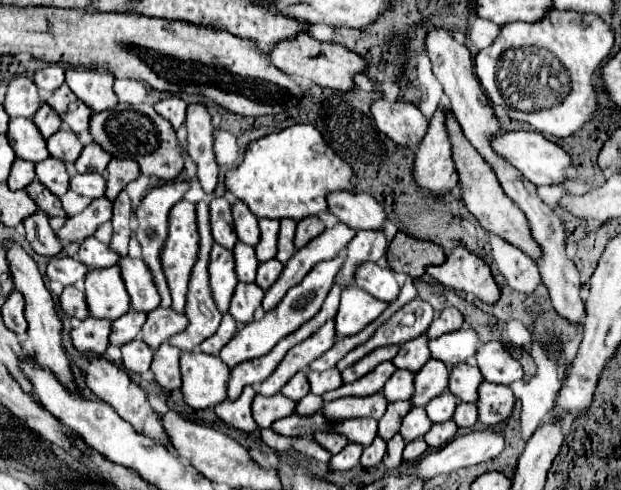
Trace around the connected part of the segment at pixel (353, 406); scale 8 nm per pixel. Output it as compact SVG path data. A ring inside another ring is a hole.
M383 393L367 397L341 397L323 405L323 413L329 419L349 419L349 417L373 417L381 419L387 409L387 399Z

